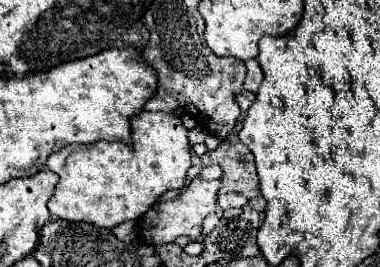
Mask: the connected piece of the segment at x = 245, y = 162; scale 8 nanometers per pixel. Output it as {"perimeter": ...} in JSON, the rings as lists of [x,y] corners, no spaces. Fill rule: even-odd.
{"perimeter":[[[240,125],[231,132],[229,140],[221,142],[217,150],[207,152],[201,156],[203,164],[219,164],[225,172],[221,178],[223,188],[221,192],[241,192],[247,198],[259,196],[257,186],[257,172],[255,172],[255,160],[251,156],[251,150],[239,142],[238,132]]]}

